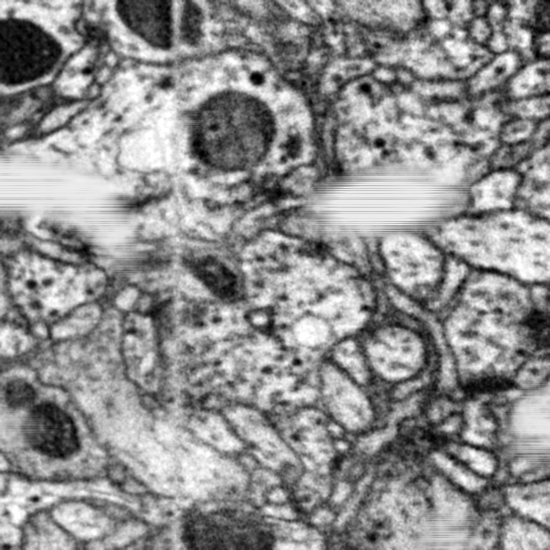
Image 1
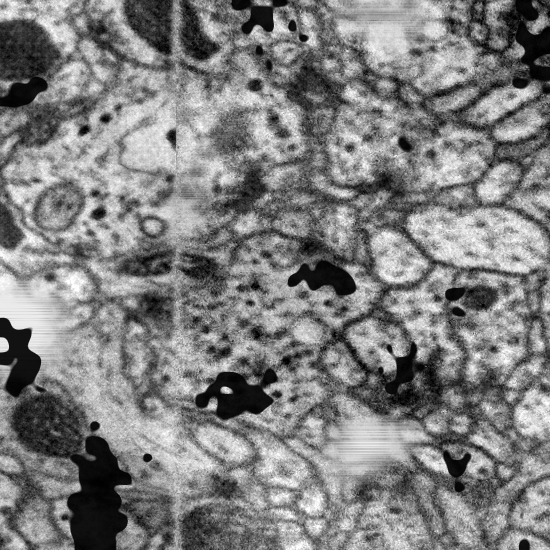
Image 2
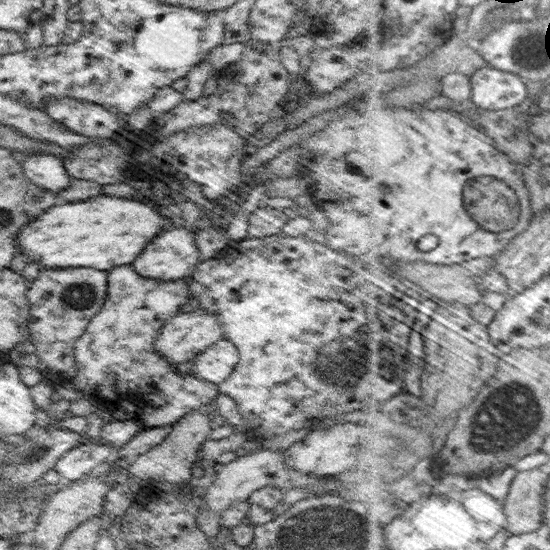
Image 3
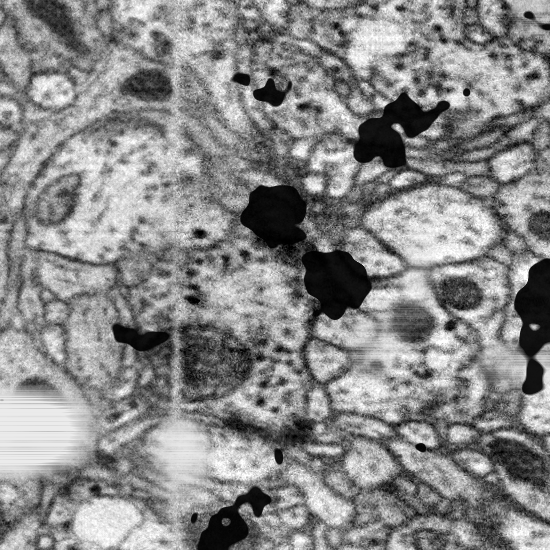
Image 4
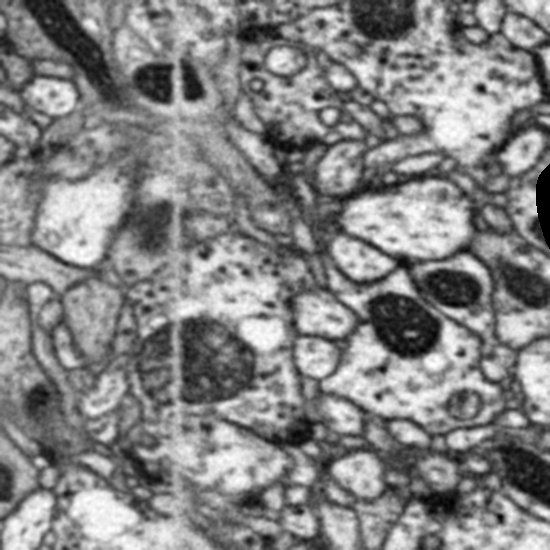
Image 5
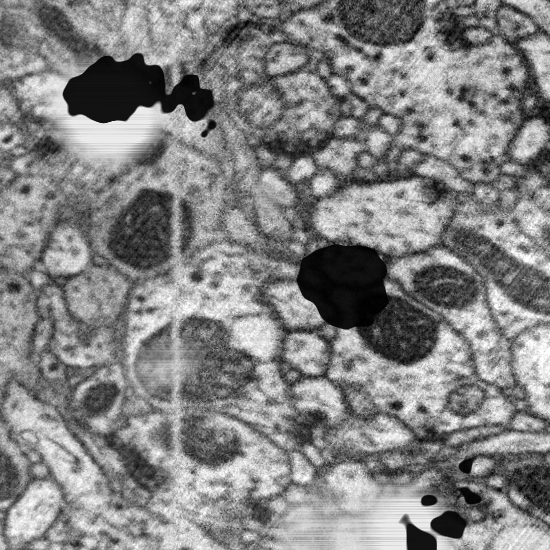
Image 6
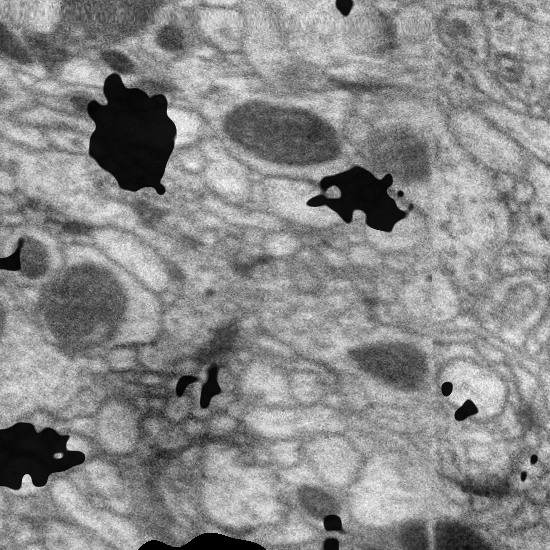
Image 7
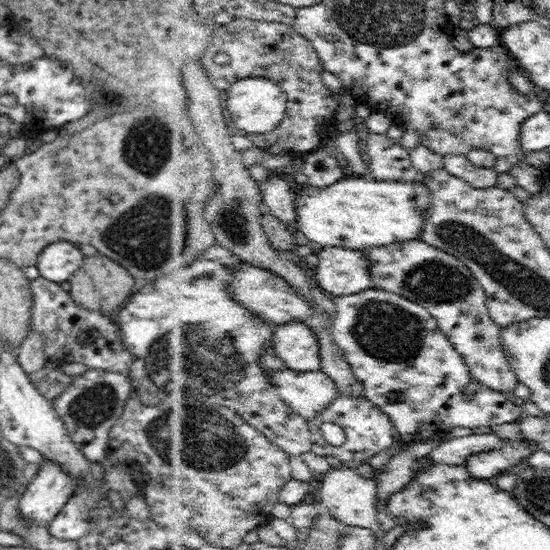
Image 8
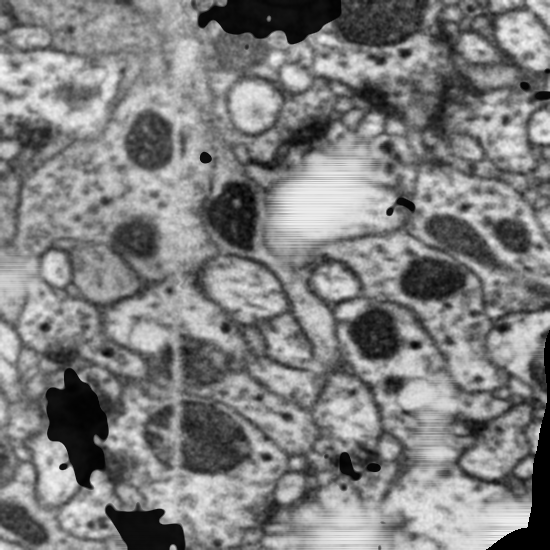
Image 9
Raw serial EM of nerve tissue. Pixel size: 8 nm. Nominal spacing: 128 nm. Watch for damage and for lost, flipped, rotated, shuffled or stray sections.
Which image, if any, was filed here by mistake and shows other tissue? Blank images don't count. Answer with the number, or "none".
7

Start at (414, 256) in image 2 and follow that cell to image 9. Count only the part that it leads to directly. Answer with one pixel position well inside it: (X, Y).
(336, 281)

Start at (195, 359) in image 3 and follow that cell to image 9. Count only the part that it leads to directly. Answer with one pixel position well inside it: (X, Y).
(288, 342)

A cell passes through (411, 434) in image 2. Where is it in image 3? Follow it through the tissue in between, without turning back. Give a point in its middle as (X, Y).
(78, 463)

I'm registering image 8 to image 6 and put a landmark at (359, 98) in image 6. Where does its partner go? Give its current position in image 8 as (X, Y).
(359, 98)

